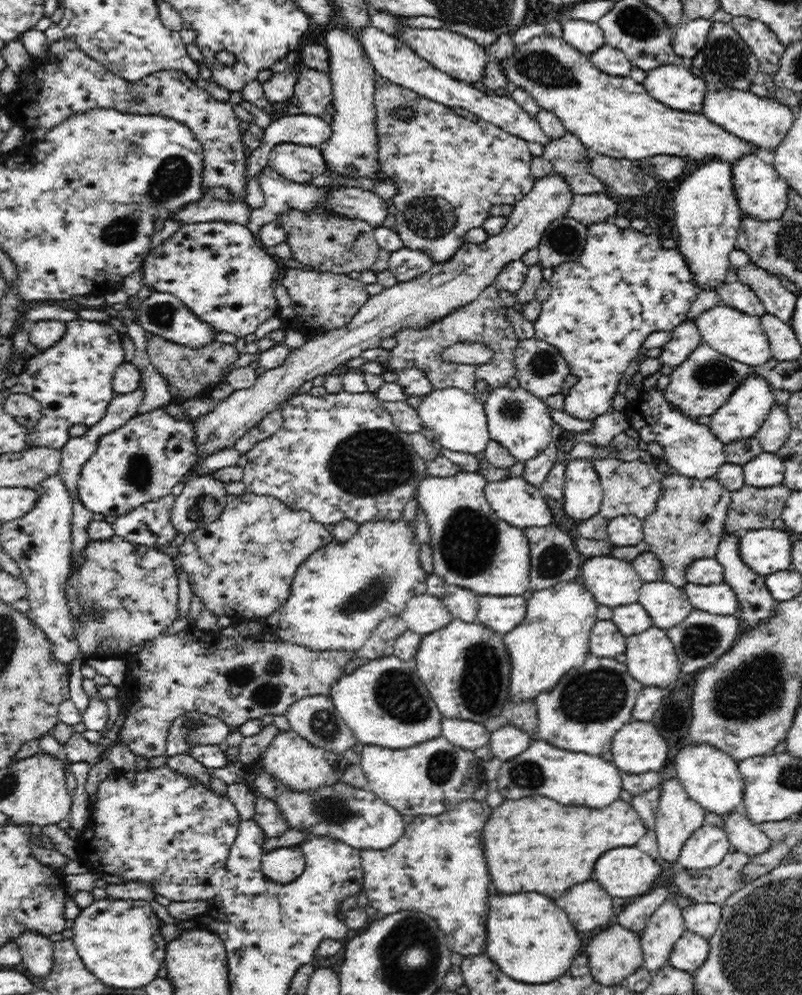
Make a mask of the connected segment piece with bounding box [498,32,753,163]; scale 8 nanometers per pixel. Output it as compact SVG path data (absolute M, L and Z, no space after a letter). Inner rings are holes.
M546 32L542 36L534 36L526 44L516 44L512 55L499 60L498 65L508 82L530 93L541 109L556 115L568 133L576 135L588 150L597 154L628 160L646 160L656 155L690 157L700 162L708 158L723 158L736 163L740 156L752 152L750 143L731 135L703 113L674 110L653 99L643 83L634 81L632 77L610 76L602 72L592 64L588 54L568 44L561 36Z

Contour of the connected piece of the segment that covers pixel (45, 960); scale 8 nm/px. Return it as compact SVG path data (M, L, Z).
M25 931L15 941L30 976L44 978L52 970L54 960L53 942L48 936L36 931Z

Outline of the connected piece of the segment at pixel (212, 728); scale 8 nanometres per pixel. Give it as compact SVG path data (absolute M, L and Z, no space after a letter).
M198 712L182 714L172 722L166 734L166 756L186 754L198 745L218 745L225 742L230 728L218 718Z

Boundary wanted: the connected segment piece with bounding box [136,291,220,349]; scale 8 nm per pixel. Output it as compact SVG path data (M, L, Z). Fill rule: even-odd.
M156 291L151 296L145 298L139 308L137 322L140 326L156 336L166 339L170 343L176 343L184 347L199 349L216 341L216 335L220 332L206 322L202 322L195 313L174 294L169 292Z

